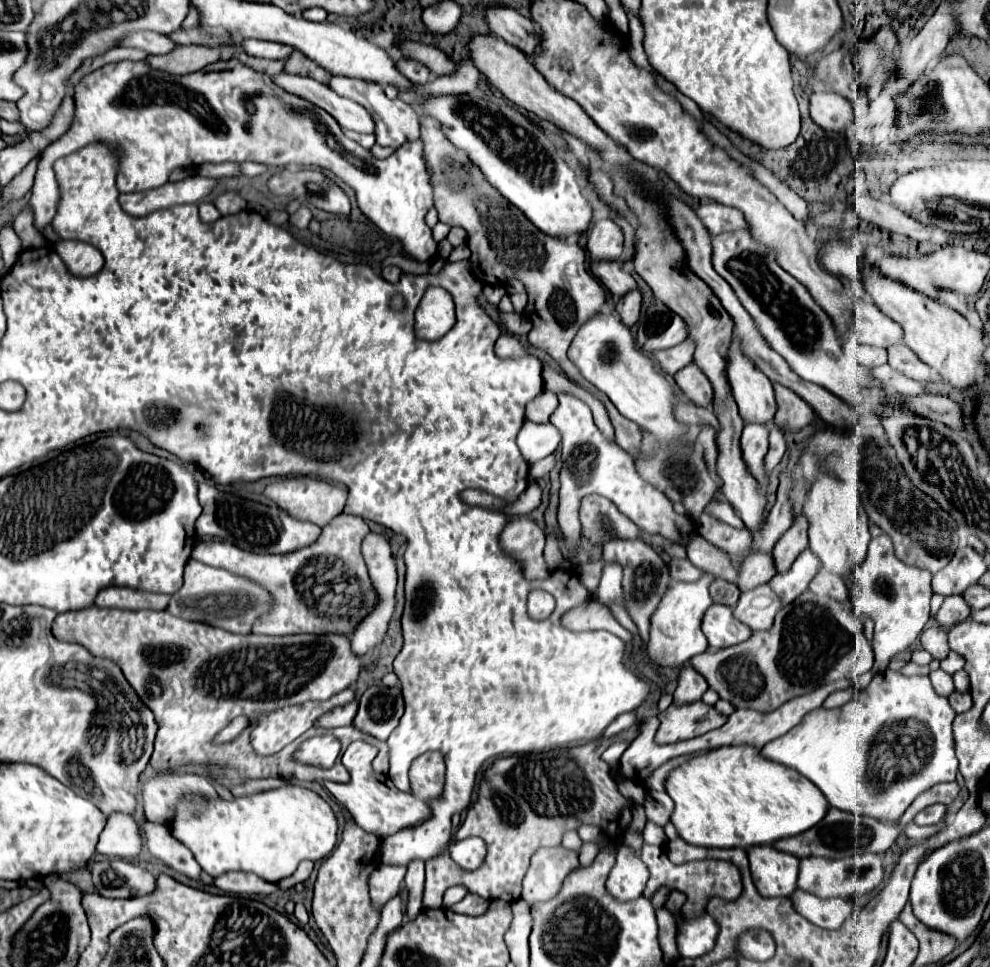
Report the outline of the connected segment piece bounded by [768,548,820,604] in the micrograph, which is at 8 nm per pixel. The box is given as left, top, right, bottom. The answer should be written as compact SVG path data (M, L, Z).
M806 548L804 552L798 554L798 558L790 566L790 570L786 574L774 576L768 582L768 586L780 596L782 604L790 604L808 588L808 584L814 578L818 566L820 566L818 558Z

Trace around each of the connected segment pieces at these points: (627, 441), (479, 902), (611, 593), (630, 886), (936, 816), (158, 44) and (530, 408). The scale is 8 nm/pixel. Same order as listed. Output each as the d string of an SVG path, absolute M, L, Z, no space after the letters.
M598 394L598 396L602 398L602 402L604 402L606 410L608 410L608 416L610 416L610 420L612 420L612 426L614 426L614 430L616 430L616 442L618 442L626 452L630 452L630 454L636 458L638 452L640 452L638 444L640 444L640 438L642 438L640 428L638 428L632 420L626 420L626 418L614 408L614 404L610 404L610 400L606 400L604 394Z
M466 894L458 904L452 906L454 912L460 912L460 914L470 914L470 916L482 916L488 908L488 900L480 898L478 894Z
M618 564L604 566L596 598L604 606L608 606L610 602L622 602L622 568Z
M620 844L616 852L616 864L606 880L606 888L616 900L636 900L642 896L648 876L648 868L636 856L634 848Z
M934 804L934 806L928 806L922 812L918 812L914 820L920 826L926 826L926 824L930 826L930 824L938 824L944 814L946 814L946 806L944 804Z
M132 32L126 36L120 46L130 46L130 48L142 48L148 54L168 54L176 48L176 44L158 32Z
M542 390L530 404L526 406L526 420L538 422L538 424L548 424L552 412L558 408L558 398L550 390Z

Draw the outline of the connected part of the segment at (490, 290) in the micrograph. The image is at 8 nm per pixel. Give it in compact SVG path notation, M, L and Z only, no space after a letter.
M486 284L484 286L484 296L486 296L486 300L490 302L490 304L494 304L494 306L498 306L498 302L500 302L500 298L504 296L504 292L506 292L506 288L504 286L492 286L492 284Z

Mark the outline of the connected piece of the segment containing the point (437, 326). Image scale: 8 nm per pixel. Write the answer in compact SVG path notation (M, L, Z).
M430 286L416 310L414 334L418 338L442 338L454 326L454 302L444 288Z

